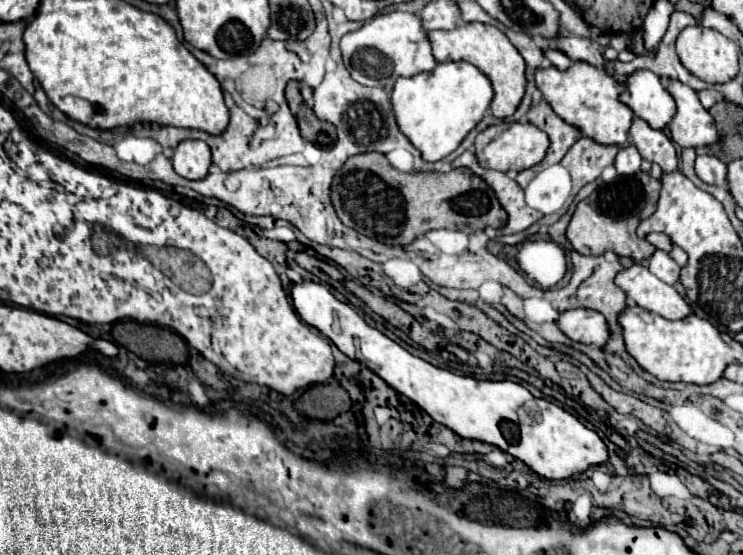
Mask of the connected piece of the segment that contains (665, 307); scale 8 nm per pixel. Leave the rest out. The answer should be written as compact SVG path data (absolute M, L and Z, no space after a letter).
M641 264L621 270L615 276L615 284L627 294L631 302L663 318L679 320L691 314L691 306L679 296L679 292Z

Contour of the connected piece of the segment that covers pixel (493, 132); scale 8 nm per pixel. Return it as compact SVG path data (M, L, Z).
M501 122L501 124L485 128L475 138L475 156L479 160L479 166L489 170L501 170L501 172L507 172L507 170L521 172L539 164L545 158L547 148L549 148L549 138L545 136L545 132L541 132L537 126L529 122L523 122L523 124Z

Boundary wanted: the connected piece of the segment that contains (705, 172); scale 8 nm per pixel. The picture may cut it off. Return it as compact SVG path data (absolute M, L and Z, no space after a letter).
M697 156L695 158L695 172L697 176L707 182L707 184L715 184L715 186L725 186L725 176L727 176L727 166L717 160L715 156Z

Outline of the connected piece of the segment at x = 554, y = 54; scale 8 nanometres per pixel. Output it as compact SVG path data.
M545 48L543 50L543 54L545 54L545 58L557 68L557 70L567 70L569 66L571 66L571 60L563 54L563 52L559 52L559 50L551 50L551 48Z

